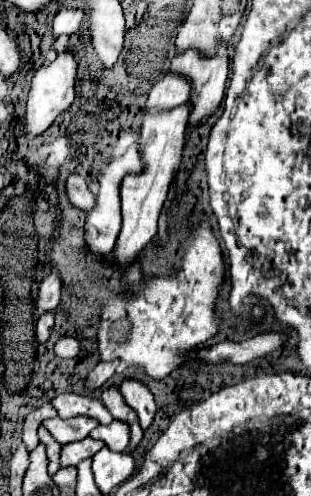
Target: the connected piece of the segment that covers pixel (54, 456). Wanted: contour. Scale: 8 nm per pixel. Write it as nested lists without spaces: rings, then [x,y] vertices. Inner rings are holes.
[[[39,428],[39,440],[47,446],[47,456],[49,456],[49,474],[55,474],[61,466],[59,466],[59,454],[61,454],[61,446],[59,442],[55,442],[51,438],[51,434],[47,434],[43,428]]]

